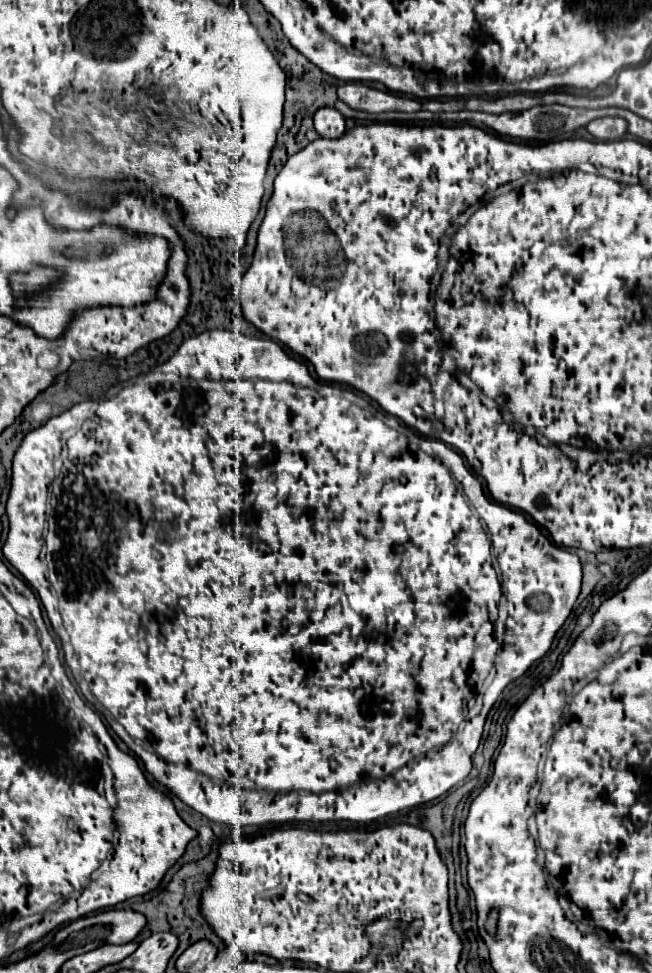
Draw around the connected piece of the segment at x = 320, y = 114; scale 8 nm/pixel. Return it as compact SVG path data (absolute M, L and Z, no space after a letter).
M320 108L314 114L314 128L322 138L338 138L346 132L344 116L336 108Z

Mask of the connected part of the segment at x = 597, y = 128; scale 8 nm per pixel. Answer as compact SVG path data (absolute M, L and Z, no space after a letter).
M596 118L586 124L586 130L598 140L620 140L626 136L626 122L622 118Z

